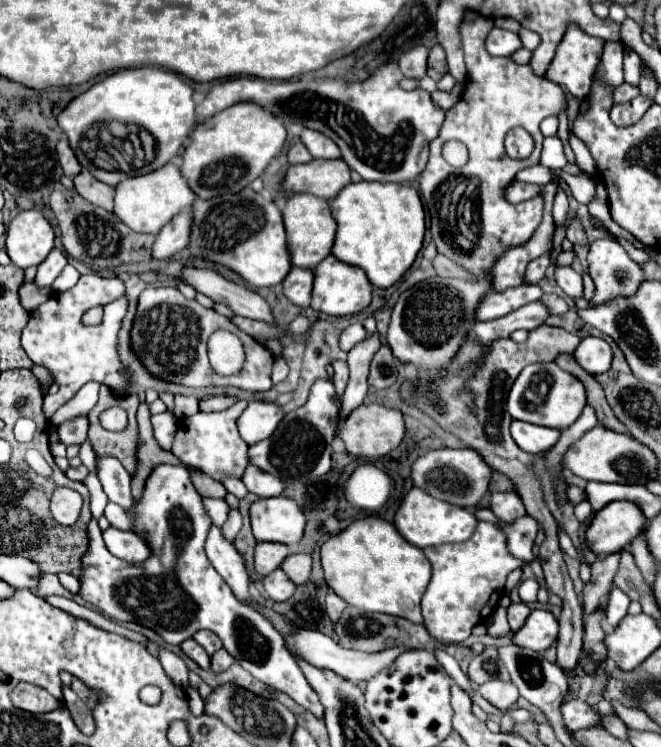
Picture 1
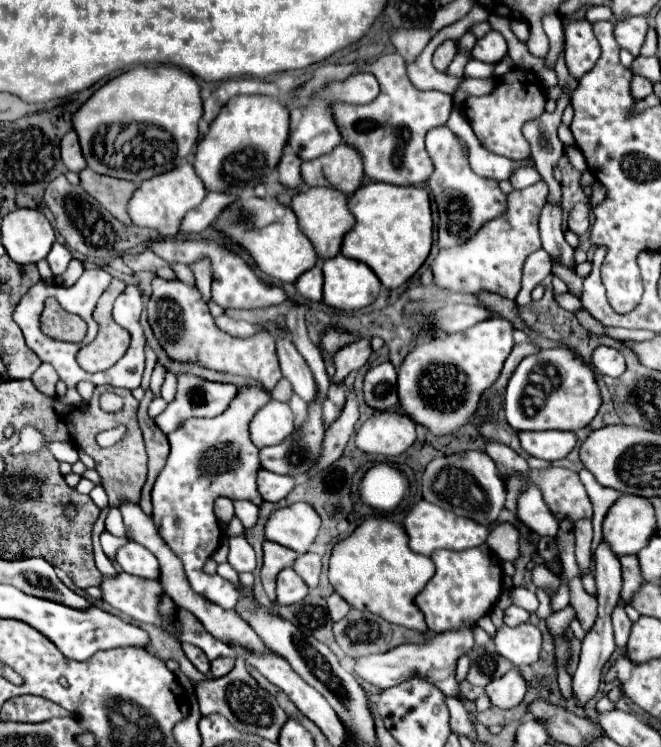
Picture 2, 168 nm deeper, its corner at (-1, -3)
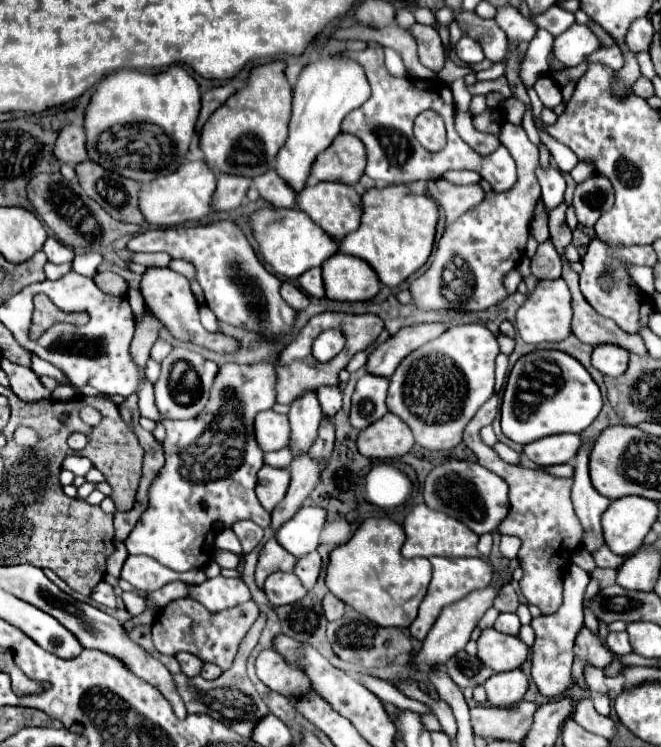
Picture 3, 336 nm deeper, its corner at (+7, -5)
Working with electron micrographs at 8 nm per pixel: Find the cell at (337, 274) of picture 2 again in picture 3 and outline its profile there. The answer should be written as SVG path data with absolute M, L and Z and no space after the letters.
M336 252L322 264L326 298L336 302L366 302L380 292L380 280L368 262Z

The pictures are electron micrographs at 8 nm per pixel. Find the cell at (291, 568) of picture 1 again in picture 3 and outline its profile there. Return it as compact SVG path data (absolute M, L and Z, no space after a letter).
M310 552L308 556L302 556L296 566L294 566L294 574L300 578L300 582L304 584L306 590L312 590L318 574L320 574L320 566L322 560L318 556L318 552Z

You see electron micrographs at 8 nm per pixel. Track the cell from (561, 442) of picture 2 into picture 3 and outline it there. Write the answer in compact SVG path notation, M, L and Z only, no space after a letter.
M558 434L552 438L540 438L524 446L524 454L538 466L566 464L580 448L580 438L576 434Z

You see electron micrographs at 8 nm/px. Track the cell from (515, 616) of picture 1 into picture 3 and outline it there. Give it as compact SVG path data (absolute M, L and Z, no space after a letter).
M500 614L498 620L496 620L496 624L494 624L494 628L496 628L498 632L514 634L514 636L516 636L518 630L520 630L520 620L518 620L516 614Z

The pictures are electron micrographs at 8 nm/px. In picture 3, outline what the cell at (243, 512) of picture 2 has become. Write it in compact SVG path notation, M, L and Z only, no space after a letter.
M238 520L232 524L232 530L236 532L236 536L240 538L242 542L242 548L244 548L244 554L254 550L258 546L258 542L262 540L262 528L250 520Z

